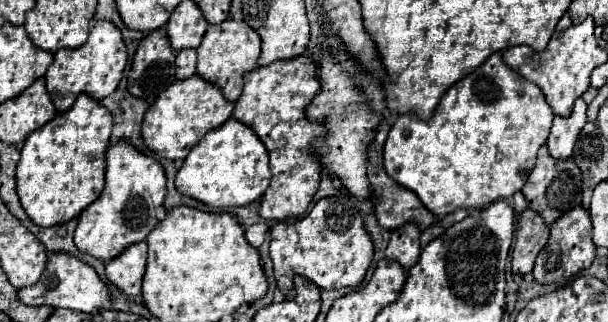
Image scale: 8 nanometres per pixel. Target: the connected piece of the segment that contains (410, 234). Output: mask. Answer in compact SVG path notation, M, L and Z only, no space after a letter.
M406 222L398 230L392 230L388 248L386 248L386 258L400 262L406 270L418 262L420 254L420 228L416 222Z

